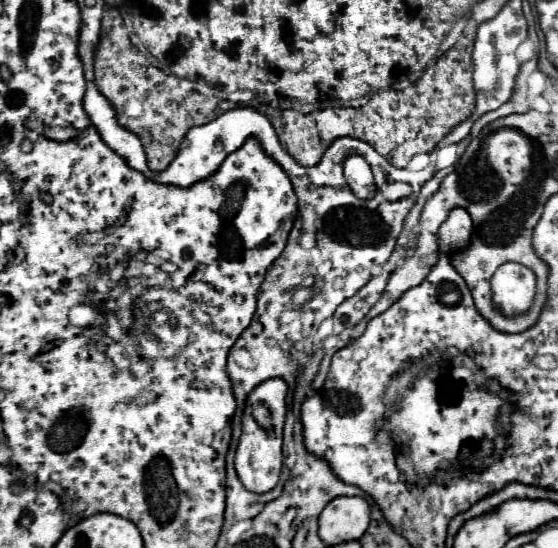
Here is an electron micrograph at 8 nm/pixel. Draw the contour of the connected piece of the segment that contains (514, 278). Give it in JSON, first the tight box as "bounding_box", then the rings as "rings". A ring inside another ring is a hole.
{"bounding_box":[492,263,536,315],"rings":[[[504,263],[492,277],[494,303],[504,315],[524,313],[534,299],[536,277],[520,263]]]}

